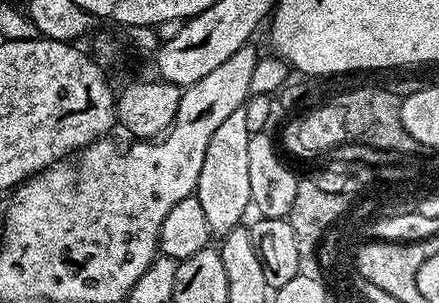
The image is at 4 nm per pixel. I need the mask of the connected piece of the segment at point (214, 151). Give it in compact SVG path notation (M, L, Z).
M244 108L229 115L210 138L206 147L206 159L202 162L202 175L198 175L198 183L194 196L202 203L202 212L206 215L206 223L213 235L229 233L231 229L241 228L244 212L252 205L250 195L249 148L252 132L246 127L246 111Z

